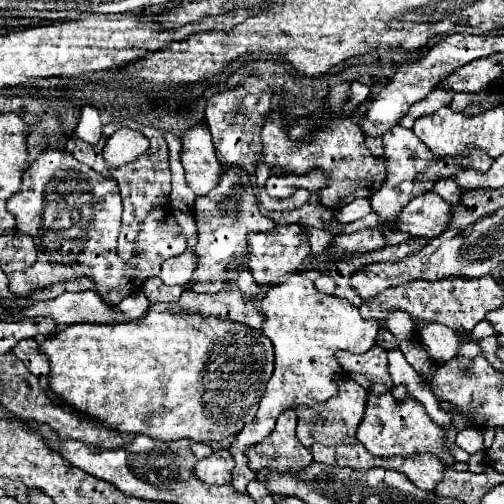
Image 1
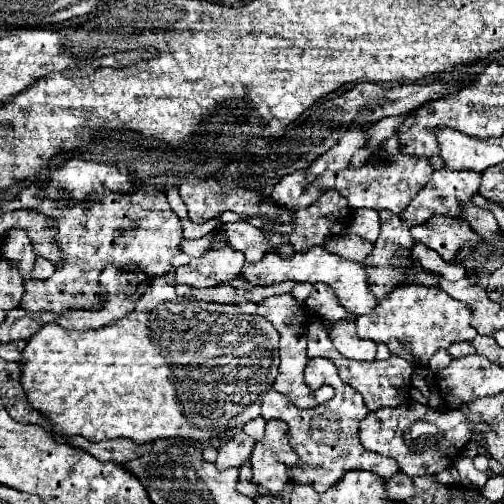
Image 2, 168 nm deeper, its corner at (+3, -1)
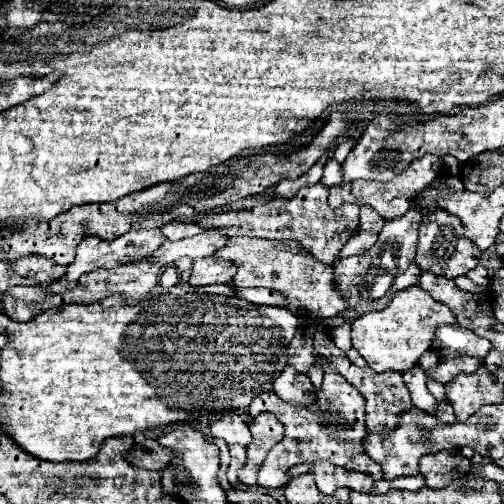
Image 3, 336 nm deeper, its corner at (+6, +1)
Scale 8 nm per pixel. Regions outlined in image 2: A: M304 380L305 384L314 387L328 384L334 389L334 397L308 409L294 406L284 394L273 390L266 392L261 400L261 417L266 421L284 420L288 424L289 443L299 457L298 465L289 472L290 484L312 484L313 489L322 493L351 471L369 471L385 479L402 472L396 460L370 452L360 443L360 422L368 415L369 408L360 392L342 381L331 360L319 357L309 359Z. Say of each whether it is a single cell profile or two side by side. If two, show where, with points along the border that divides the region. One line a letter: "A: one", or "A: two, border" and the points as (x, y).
A: one

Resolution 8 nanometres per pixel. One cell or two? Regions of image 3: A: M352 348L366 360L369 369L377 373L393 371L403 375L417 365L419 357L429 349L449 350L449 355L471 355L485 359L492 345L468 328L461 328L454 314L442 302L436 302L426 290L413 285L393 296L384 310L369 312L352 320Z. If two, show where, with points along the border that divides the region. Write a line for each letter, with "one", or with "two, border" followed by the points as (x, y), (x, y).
A: two, border (456, 324), (440, 324), (435, 329), (435, 335), (431, 341), (432, 348)

